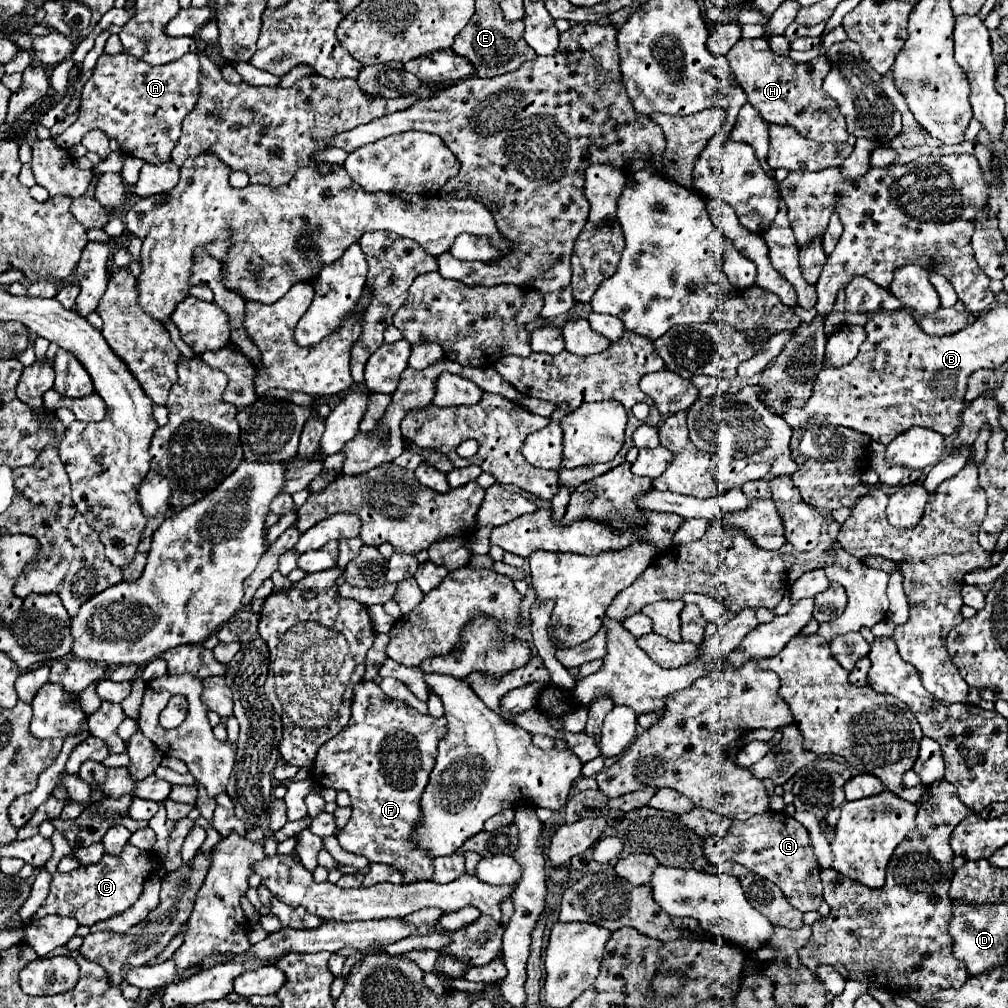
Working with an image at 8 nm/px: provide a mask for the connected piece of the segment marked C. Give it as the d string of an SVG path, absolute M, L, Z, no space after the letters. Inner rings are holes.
M54 831L52 845L52 856L45 864L46 869L54 877L50 895L48 895L46 903L38 909L38 913L32 917L32 921L42 919L50 913L58 913L58 915L74 917L80 925L90 927L98 921L120 915L136 903L136 899L140 897L140 893L144 889L144 883L150 879L150 875L154 875L154 867L160 865L160 859L152 851L140 851L138 847L126 845L122 849L122 853L118 855L104 855L98 865L78 867L70 873L58 873L56 856L62 859L68 855L68 841L66 841L66 837L62 837L60 831Z

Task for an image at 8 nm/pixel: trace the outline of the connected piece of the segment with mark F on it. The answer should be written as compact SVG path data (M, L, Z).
M374 681L356 685L348 725L318 749L310 775L318 787L344 789L352 799L352 817L336 833L344 851L364 855L370 863L396 865L408 871L408 883L432 879L432 855L416 851L408 839L420 817L420 795L434 769L438 743L444 735L444 715L436 719L388 699Z

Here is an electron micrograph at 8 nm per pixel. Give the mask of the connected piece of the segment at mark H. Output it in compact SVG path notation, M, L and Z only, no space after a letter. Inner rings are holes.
M740 39L728 53L730 69L748 95L748 103L760 111L762 119L778 125L792 125L802 137L818 143L846 141L848 131L844 117L836 111L836 103L828 99L822 89L822 81L830 71L830 61L820 55L810 63L796 63L786 55L776 55L768 41L762 39Z

